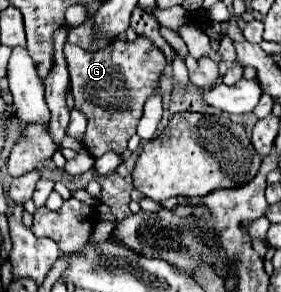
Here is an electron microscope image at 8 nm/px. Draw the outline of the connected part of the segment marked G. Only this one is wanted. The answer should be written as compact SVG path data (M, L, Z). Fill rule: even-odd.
M137 37L133 43L119 39L101 51L85 51L77 45L65 43L63 53L69 67L75 107L87 117L87 129L83 135L85 149L93 157L107 151L123 153L127 141L135 135L145 99L159 85L161 71L165 69L165 55L147 37Z

